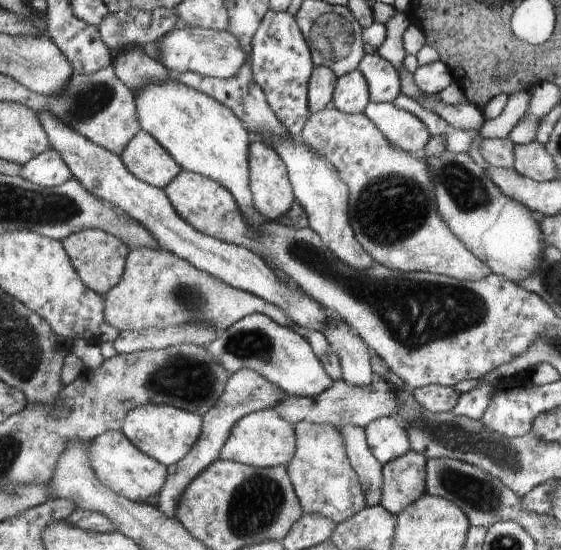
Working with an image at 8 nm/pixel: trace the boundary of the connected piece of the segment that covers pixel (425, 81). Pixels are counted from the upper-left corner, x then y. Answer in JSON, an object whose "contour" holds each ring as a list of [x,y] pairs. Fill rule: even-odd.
{"contour":[[[441,60],[417,66],[412,73],[412,80],[417,89],[425,95],[438,94],[454,82],[451,72]]]}

